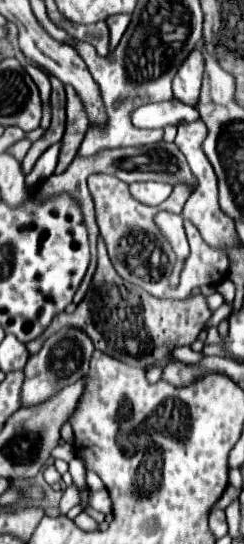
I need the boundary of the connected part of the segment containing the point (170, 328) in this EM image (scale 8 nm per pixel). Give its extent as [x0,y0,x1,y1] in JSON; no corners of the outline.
[46,239,212,369]

